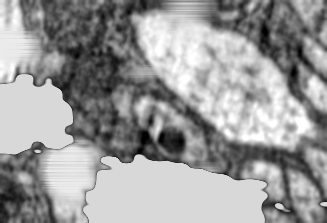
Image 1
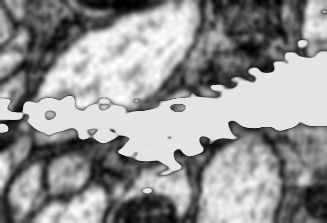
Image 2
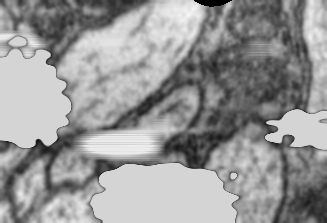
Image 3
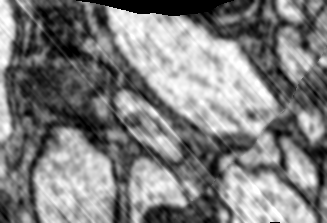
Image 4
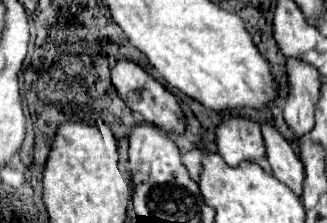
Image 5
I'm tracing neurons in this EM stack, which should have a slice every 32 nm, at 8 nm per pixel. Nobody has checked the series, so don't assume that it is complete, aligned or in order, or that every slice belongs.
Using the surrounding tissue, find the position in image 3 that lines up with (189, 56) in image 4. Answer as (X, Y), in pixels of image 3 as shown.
(129, 45)

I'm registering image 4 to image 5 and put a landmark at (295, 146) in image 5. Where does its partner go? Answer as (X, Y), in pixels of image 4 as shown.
(309, 149)

